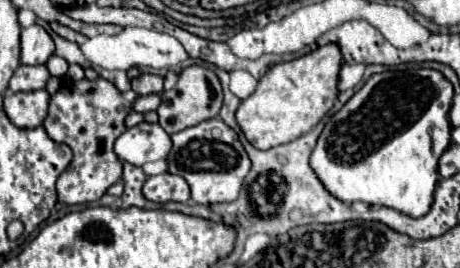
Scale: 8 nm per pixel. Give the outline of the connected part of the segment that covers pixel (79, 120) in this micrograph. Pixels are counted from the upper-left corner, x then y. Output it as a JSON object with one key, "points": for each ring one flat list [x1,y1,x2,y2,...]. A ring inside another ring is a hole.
{"points":[[81,79,67,83,51,97,49,115,43,127,55,143,65,143,73,151,71,165,57,179,59,203,81,205,97,201,121,179,123,163,113,151,113,143,121,133,125,133,125,117,129,113,131,103,125,101,121,91,105,79]]}

